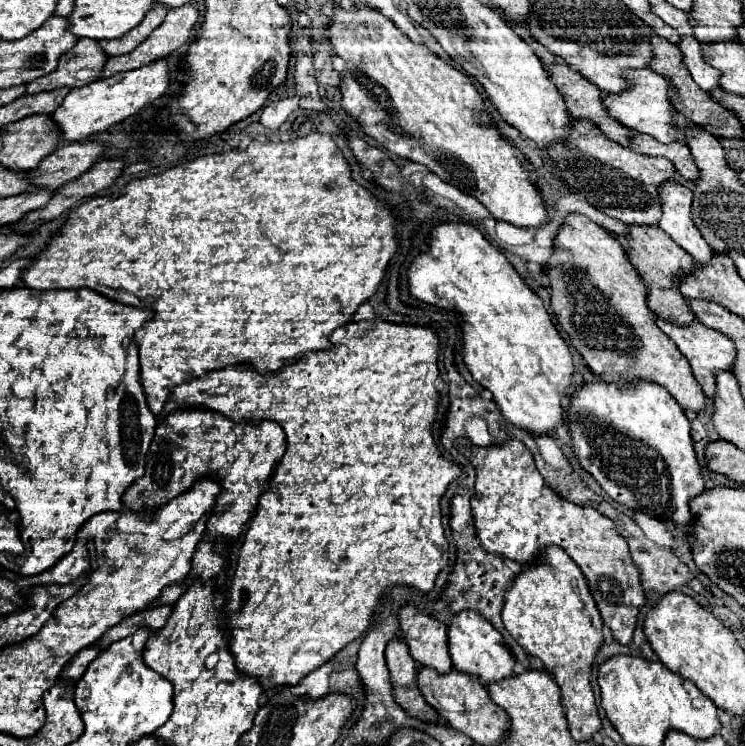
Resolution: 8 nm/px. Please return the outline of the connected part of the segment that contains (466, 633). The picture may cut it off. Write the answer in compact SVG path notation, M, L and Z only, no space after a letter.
M465 610L465 612L455 614L451 620L451 626L447 630L447 636L449 636L449 652L451 652L455 670L477 676L481 680L481 684L485 684L485 686L513 676L515 658L513 658L511 650L505 646L503 636L477 612Z

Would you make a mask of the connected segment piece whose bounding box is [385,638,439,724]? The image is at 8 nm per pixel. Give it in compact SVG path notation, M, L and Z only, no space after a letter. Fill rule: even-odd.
M399 638L389 642L385 658L393 680L393 698L397 700L397 704L413 718L427 724L437 724L439 714L429 708L417 688L417 662L409 656L409 648L405 648L405 642Z

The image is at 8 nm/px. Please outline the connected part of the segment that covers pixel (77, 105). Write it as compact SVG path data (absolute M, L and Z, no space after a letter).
M161 58L161 60L149 62L141 68L113 74L109 78L99 78L87 86L71 90L65 96L63 104L51 116L59 124L65 140L69 140L69 142L87 140L89 136L103 132L109 126L133 116L143 106L153 104L157 98L161 98L169 90L169 86L171 86L169 80L171 80L169 78L169 64L165 58Z

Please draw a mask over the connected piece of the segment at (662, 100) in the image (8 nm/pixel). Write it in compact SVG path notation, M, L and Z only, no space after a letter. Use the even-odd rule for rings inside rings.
M645 68L641 72L629 72L629 80L633 80L633 88L629 88L629 92L621 92L617 96L603 94L603 102L609 108L611 116L615 120L619 120L621 124L625 124L627 128L637 130L641 134L649 134L649 136L657 138L659 142L665 142L665 144L677 142L679 128L673 124L675 108L669 98L669 90L671 90L669 82L649 68Z

